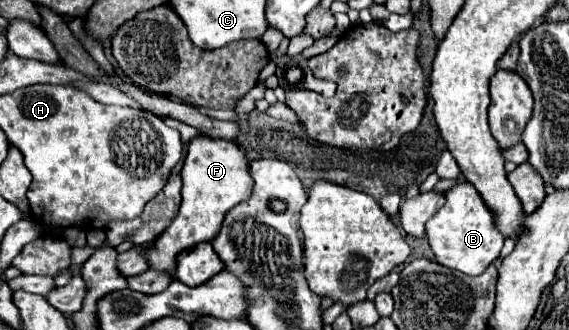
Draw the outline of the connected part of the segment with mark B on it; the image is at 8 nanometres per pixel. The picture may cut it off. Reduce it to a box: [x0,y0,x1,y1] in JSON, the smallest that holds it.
[426,181,504,275]

